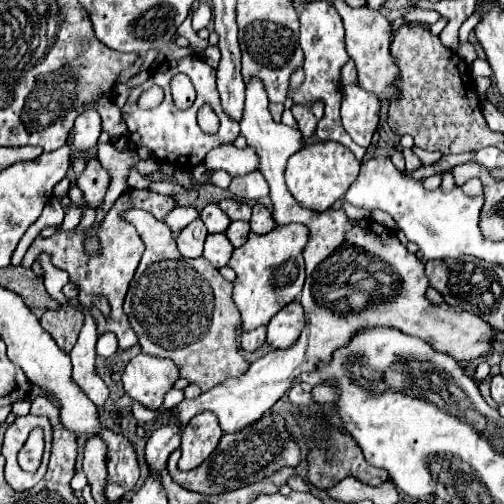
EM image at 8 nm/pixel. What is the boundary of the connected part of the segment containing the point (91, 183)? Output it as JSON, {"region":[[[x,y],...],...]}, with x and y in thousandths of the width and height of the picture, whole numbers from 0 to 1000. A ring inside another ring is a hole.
{"region":[[[187,315],[179,319],[179,327],[171,327],[163,347],[151,355],[151,367],[167,379],[171,403],[183,415],[194,415],[206,403],[206,387],[214,375],[214,343],[202,335],[194,315]]]}

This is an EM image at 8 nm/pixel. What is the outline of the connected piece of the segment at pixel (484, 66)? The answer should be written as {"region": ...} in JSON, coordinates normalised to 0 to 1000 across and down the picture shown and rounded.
{"region":[[[944,117],[937,129],[933,129],[933,141],[940,153],[972,153],[976,141],[972,141],[972,129],[960,121],[960,117]]]}

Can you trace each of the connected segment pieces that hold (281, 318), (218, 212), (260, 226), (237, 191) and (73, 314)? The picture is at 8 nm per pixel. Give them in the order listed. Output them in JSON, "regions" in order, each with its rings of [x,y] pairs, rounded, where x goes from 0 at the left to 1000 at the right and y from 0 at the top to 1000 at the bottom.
{"regions":[[[[579,597],[579,605],[563,605],[532,641],[532,685],[540,692],[563,692],[571,685],[583,685],[583,677],[595,669],[595,657],[603,653],[603,617],[591,597]]],[[[429,403],[409,407],[409,411],[401,415],[401,423],[397,423],[397,435],[405,438],[413,462],[437,462],[437,458],[444,462],[444,458],[452,454],[452,446],[456,446],[452,427],[448,427]]],[[[508,403],[500,411],[500,438],[496,438],[496,454],[504,462],[532,462],[540,458],[548,446],[548,438],[540,435],[536,415],[528,415],[520,403]]],[[[500,339],[492,347],[464,351],[452,375],[468,391],[476,391],[480,399],[492,399],[492,403],[504,403],[504,399],[532,391],[532,363],[528,363],[528,355],[520,351],[516,339]]],[[[123,609],[119,617],[91,617],[79,629],[83,649],[103,665],[103,673],[131,700],[147,688],[155,661],[163,653],[163,617],[151,609]]]]}

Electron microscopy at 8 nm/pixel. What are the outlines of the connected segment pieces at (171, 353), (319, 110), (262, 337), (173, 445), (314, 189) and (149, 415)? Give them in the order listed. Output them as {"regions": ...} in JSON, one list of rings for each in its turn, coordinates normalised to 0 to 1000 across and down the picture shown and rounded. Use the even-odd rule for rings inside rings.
{"regions":[[[[258,415],[246,423],[246,435],[270,450],[290,482],[290,498],[246,593],[246,621],[274,665],[282,696],[341,712],[357,736],[357,752],[393,764],[401,776],[456,748],[476,748],[496,720],[476,704],[468,685],[468,657],[480,649],[480,633],[460,597],[460,562],[405,510],[357,510],[337,450],[302,423]]],[[[623,200],[619,208],[583,208],[579,212],[579,228],[591,240],[591,256],[603,268],[603,280],[615,276],[627,260],[627,244],[639,236],[643,228],[643,204]]],[[[512,649],[500,657],[480,657],[480,692],[484,696],[508,696],[528,677],[528,649]]],[[[345,819],[333,827],[333,839],[313,847],[298,863],[298,871],[290,875],[290,915],[302,935],[317,935],[329,927],[333,903],[357,887],[357,863],[361,847]]],[[[615,280],[595,300],[571,315],[567,367],[583,395],[619,419],[647,419],[659,411],[687,379],[690,367],[710,351],[714,323],[694,296],[663,280]]],[[[266,800],[266,804],[262,804],[262,823],[266,823],[278,839],[290,839],[290,835],[306,835],[310,823],[313,823],[313,815],[298,815],[298,812],[290,812],[286,804]]]]}

